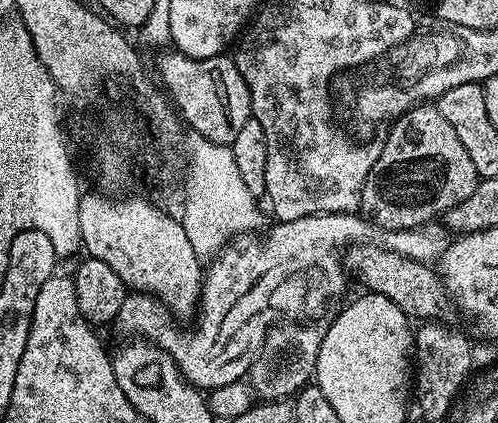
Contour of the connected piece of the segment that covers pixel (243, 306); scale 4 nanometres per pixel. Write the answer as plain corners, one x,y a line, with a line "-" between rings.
316,213
313,217
304,217
303,219
291,219
290,221
277,221
269,229
269,234
266,237
260,237
260,232
250,231
241,234
239,237
232,238
229,244
224,246
212,258
213,261
208,262
207,268
203,273
203,280
201,282
201,299
199,308
195,314
197,326
194,327
190,333
184,333
181,329
176,329
173,326
175,321
174,314
169,312
168,307
160,301
157,297
151,296
149,293
138,293
136,291
130,292
123,299
123,307
119,307
117,312
117,319
115,322
116,328
119,327
123,332
129,333
125,335
153,335
149,333
161,333
159,344
162,349
167,349
169,354
177,361
177,366
180,367
181,373
188,379
192,385
196,385
202,391
210,391
215,388
223,387
224,384
235,383
242,380
248,374
250,367
253,366
253,361
261,353
261,348
265,342
265,337
268,335
270,329
278,323
297,323
302,319
317,319
321,312
325,309
325,304
328,303
332,297
337,297
345,289
345,275
347,276
346,262
343,260
343,254
354,243
361,243
369,237
370,226
367,224
366,218
361,215
354,215
352,213

